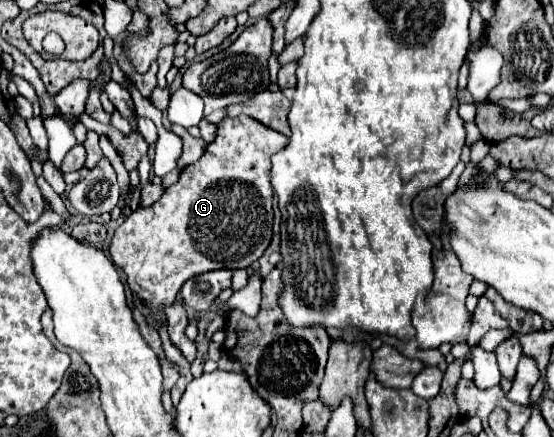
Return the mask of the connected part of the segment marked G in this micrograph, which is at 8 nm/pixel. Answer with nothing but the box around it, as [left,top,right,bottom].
[109,115,289,307]

